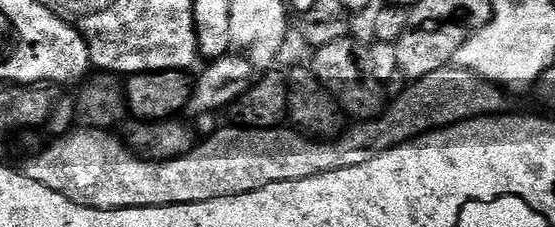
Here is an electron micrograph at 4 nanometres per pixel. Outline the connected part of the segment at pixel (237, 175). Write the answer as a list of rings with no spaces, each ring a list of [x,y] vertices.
[[[448,66],[433,74],[425,74],[419,80],[410,81],[398,97],[392,99],[373,120],[355,122],[344,127],[338,136],[320,140],[304,136],[287,126],[277,128],[220,127],[212,136],[196,143],[184,156],[172,160],[153,160],[136,154],[122,139],[101,128],[79,128],[52,139],[39,152],[30,157],[25,171],[33,182],[49,186],[65,194],[73,202],[97,210],[125,210],[126,208],[160,208],[193,202],[213,202],[213,198],[229,198],[261,190],[261,186],[273,186],[273,182],[297,182],[301,178],[313,178],[317,174],[329,174],[333,170],[345,170],[349,166],[361,166],[369,158],[377,158],[390,148],[409,144],[417,136],[426,136],[452,124],[463,124],[466,120],[478,120],[481,116],[497,116],[508,111],[508,94],[500,85],[483,80],[469,69]]]

